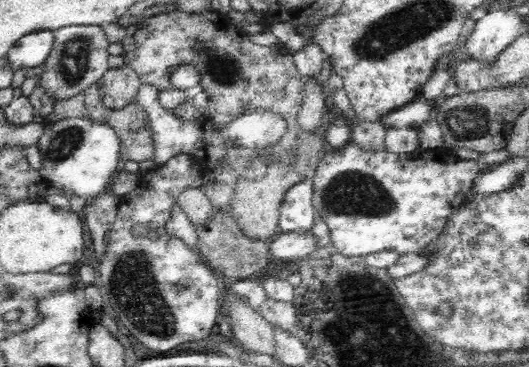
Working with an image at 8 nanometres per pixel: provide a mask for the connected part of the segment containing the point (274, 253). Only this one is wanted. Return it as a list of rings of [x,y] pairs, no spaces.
[[[313,232],[276,234],[269,245],[269,256],[274,262],[298,262],[309,257],[316,249]]]

